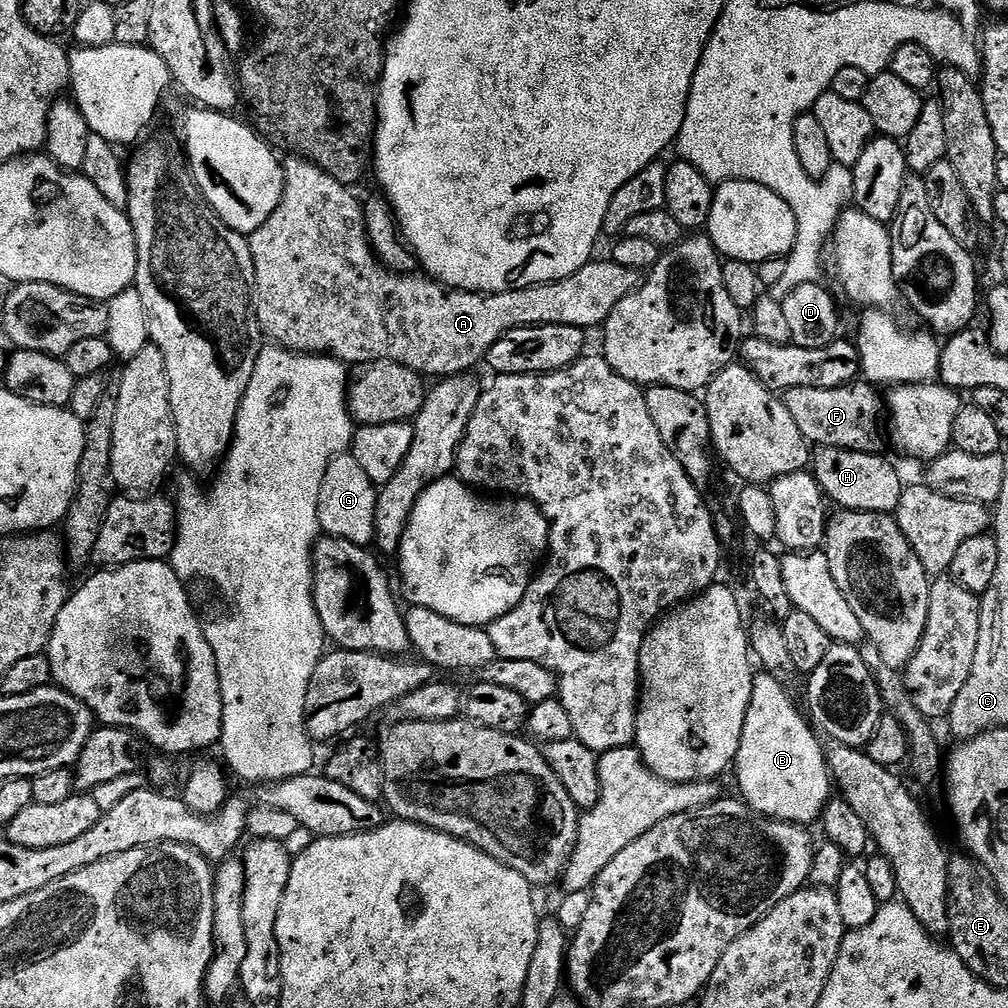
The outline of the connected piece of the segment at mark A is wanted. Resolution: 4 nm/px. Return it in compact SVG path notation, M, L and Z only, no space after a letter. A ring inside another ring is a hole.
M303 158L285 159L283 166L284 194L282 202L278 204L274 210L274 214L270 214L270 218L266 222L262 222L262 226L258 226L258 230L251 232L248 236L248 245L250 246L250 254L254 258L254 278L256 279L254 303L256 306L256 317L260 323L260 331L267 339L268 336L272 339L269 341L273 345L288 348L291 352L302 352L305 356L327 354L349 366L365 364L366 362L378 362L379 360L393 360L410 370L420 373L425 378L458 376L471 373L473 371L472 367L479 360L481 363L487 357L489 350L494 344L505 336L506 333L515 328L553 324L554 326L578 326L585 330L591 330L591 328L599 329L610 318L614 306L618 306L618 302L622 302L622 298L626 298L632 292L636 291L642 283L641 273L634 270L626 270L626 266L618 266L611 258L604 258L604 260L599 260L599 258L593 259L586 266L582 266L582 270L578 270L566 278L555 280L549 284L535 284L529 288L514 290L513 292L490 292L487 294L483 292L467 292L466 290L458 290L457 288L447 288L445 284L441 284L439 280L434 280L427 274L391 272L382 261L376 259L376 255L370 246L368 235L366 234L364 205L359 199L356 201L356 196L352 193L355 191L349 185L330 178L330 174L323 172L318 165L311 164L310 161Z

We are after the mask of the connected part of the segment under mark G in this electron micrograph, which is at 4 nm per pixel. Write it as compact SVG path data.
M351 454L335 456L328 464L326 478L322 478L322 490L318 494L318 522L323 535L346 538L346 542L371 545L376 539L376 493L377 485L366 478L362 466L354 462Z

